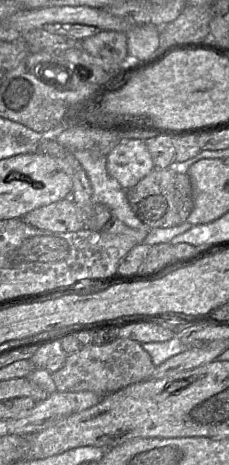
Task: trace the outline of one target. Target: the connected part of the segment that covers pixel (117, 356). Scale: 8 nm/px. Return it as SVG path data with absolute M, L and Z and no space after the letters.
M116 338L109 344L89 343L67 356L62 368L52 374L59 392L91 391L101 396L114 393L129 385L152 378L155 366L141 344L126 338Z

